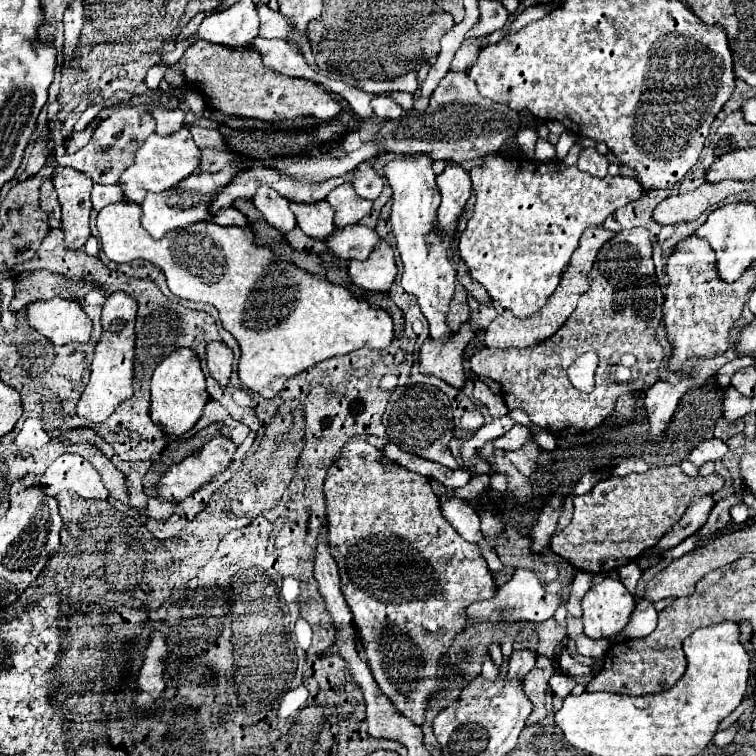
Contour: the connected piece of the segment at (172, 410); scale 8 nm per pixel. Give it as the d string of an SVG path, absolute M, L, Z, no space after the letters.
M174 350L166 356L152 374L152 406L150 416L152 422L164 432L172 436L182 436L188 432L200 418L210 394L206 392L204 372L200 368L200 358L194 350Z

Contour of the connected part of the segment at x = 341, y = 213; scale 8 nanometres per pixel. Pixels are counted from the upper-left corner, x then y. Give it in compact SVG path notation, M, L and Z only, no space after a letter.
M340 184L336 190L332 190L326 198L332 208L336 210L334 222L338 228L350 226L350 224L358 224L370 210L372 210L372 202L360 198L352 184Z

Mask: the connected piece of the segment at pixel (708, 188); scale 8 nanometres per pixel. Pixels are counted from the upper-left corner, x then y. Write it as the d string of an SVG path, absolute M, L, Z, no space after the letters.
M724 180L720 184L704 182L694 192L676 194L662 200L654 208L652 218L658 224L678 224L686 220L696 220L704 210L708 210L712 204L726 198L728 194L738 194L750 188L752 188L752 182L738 182L738 180Z

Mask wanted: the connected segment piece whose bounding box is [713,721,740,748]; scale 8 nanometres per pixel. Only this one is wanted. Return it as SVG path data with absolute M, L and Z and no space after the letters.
M737 721L725 730L718 730L713 738L714 744L719 748L725 748L730 745L733 742L734 736L739 728L740 722Z

